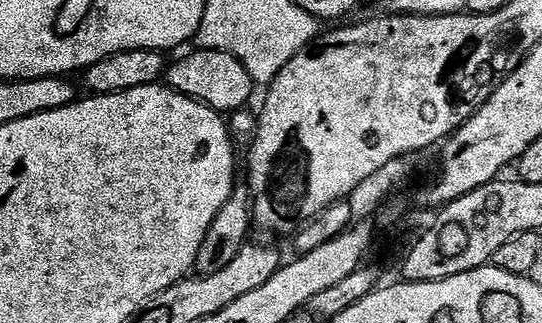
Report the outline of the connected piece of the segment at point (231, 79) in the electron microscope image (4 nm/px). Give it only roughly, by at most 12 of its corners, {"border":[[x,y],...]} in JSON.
{"border":[[194,48],[168,66],[167,85],[222,115],[255,86],[223,51]]}

